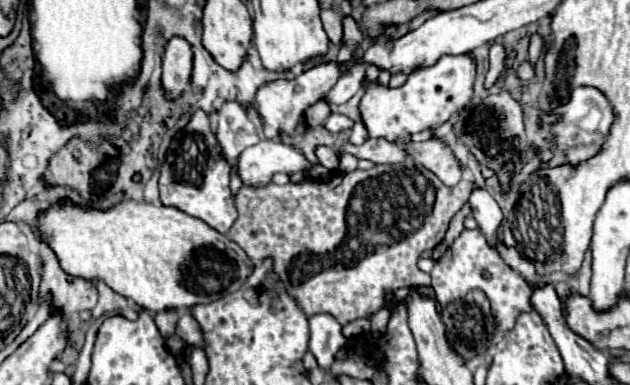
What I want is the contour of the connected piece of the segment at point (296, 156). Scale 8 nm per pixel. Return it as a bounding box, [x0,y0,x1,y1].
[238,140,330,186]

